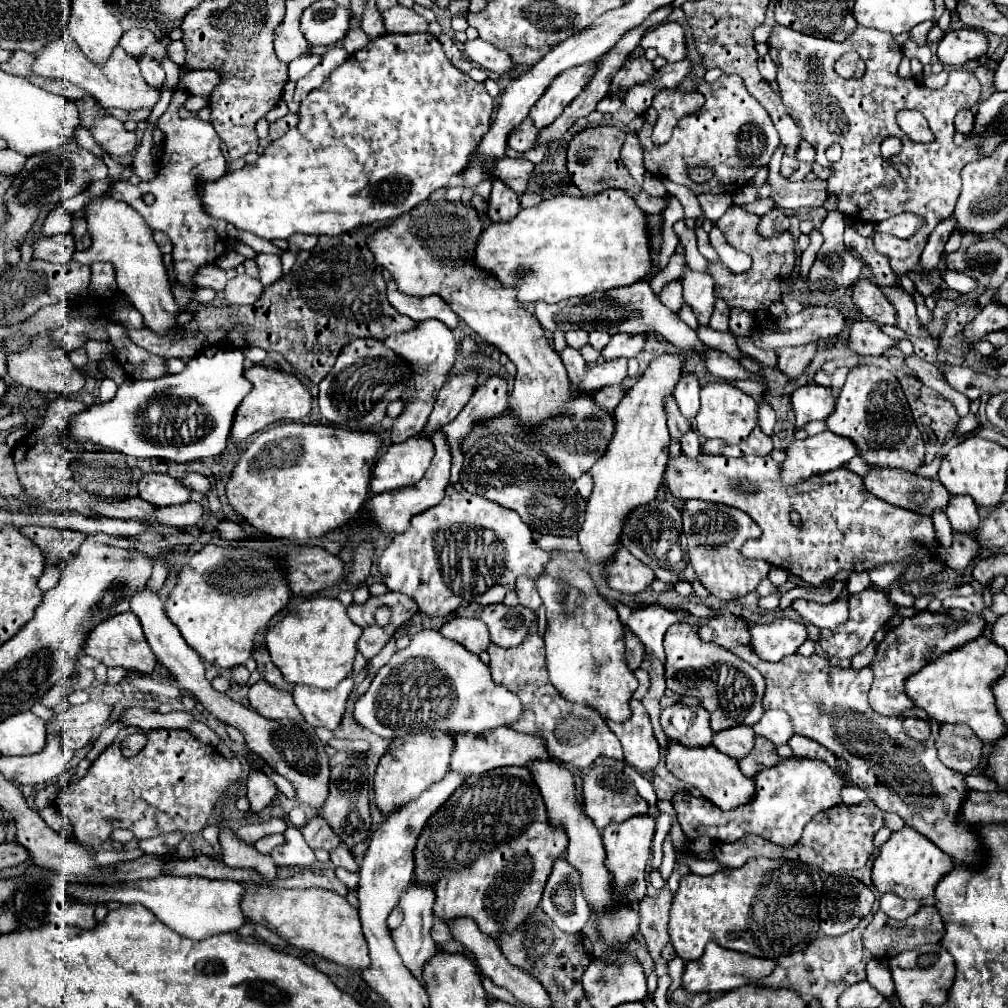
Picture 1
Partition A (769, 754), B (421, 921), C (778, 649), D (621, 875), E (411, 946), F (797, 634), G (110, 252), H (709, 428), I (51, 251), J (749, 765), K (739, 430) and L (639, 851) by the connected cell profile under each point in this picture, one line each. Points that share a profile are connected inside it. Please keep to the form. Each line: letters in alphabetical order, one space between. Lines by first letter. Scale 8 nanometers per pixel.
A J
B E
C F
D L
G
H K
I

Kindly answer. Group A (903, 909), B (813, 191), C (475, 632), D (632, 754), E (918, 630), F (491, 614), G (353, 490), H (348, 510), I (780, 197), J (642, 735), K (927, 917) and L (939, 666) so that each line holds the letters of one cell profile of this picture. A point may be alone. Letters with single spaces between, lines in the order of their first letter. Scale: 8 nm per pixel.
A
B I
C
D J
E
F
G H
K
L

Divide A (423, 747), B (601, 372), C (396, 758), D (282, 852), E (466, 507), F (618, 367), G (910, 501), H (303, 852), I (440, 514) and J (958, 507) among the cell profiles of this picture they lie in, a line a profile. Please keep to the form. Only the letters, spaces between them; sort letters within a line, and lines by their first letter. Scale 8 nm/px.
A C
B F
D H
E I
G
J

